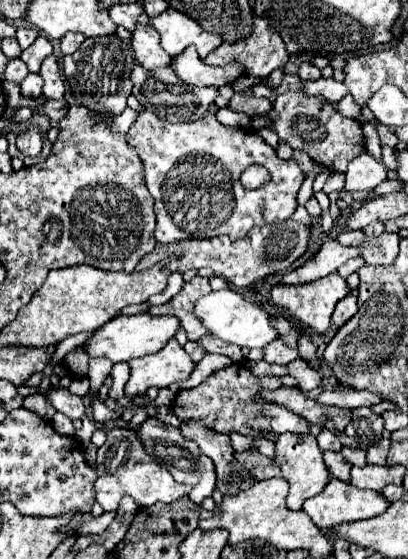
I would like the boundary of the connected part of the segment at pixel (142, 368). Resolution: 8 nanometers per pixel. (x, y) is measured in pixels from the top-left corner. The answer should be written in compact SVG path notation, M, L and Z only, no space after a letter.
M171 337L161 351L145 355L141 359L131 359L129 367L131 377L125 385L127 399L135 397L141 391L147 391L147 387L167 387L175 381L187 379L195 363L175 341L175 337Z

